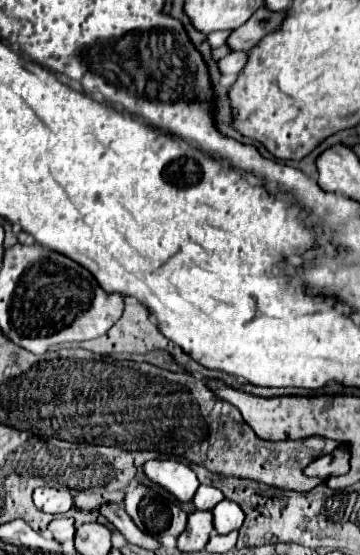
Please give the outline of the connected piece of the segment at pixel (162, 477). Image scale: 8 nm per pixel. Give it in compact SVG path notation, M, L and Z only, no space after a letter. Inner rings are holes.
M149 460L143 466L143 472L151 482L165 488L179 502L189 502L199 488L195 472L187 464L175 460Z

